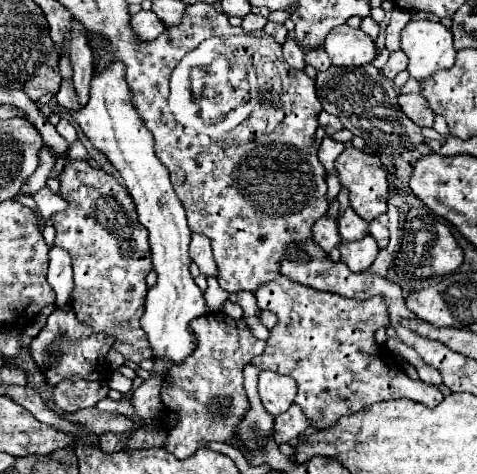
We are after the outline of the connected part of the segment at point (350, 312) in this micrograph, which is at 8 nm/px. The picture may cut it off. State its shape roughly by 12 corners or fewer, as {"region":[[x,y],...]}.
{"region":[[280,275],[252,365],[298,383],[316,429],[372,403],[436,407],[374,341],[380,295],[322,293]]}

